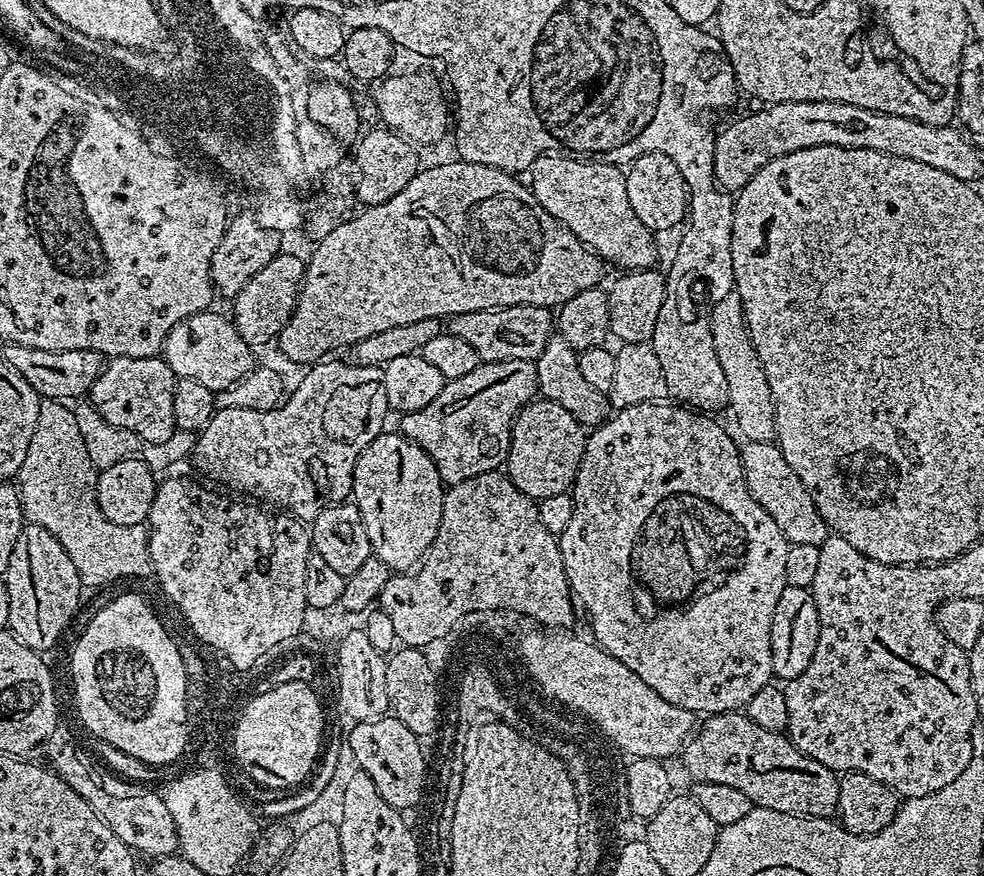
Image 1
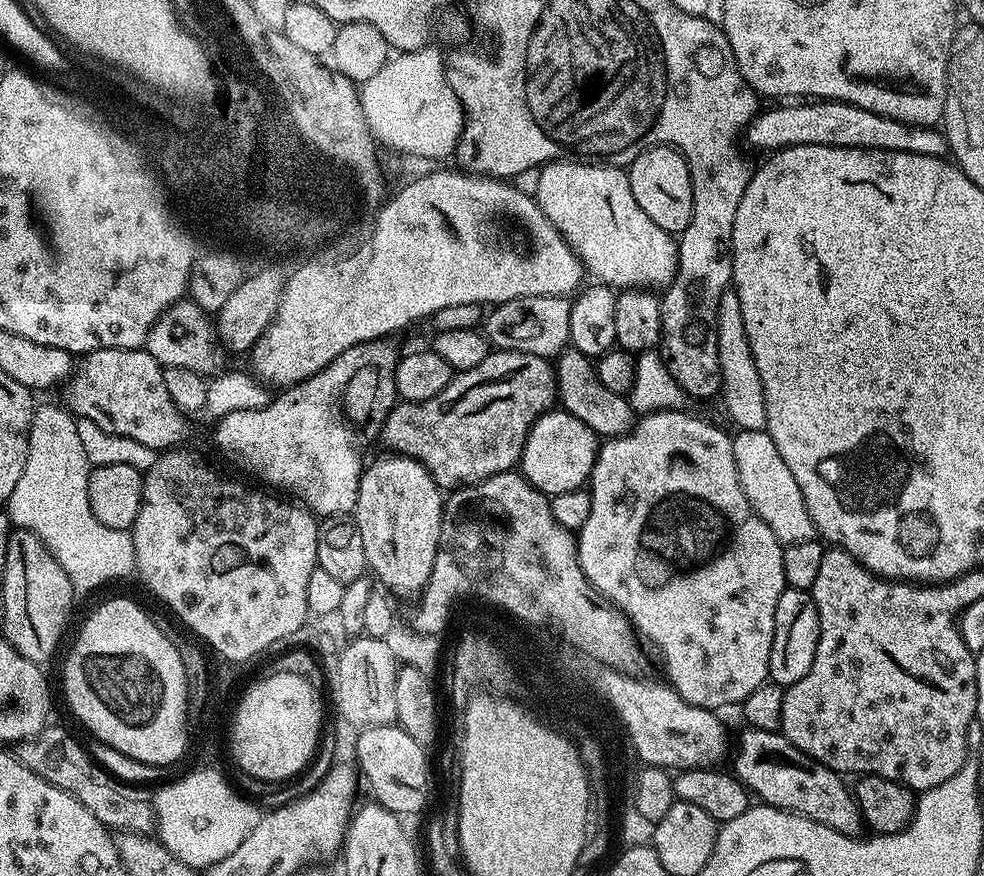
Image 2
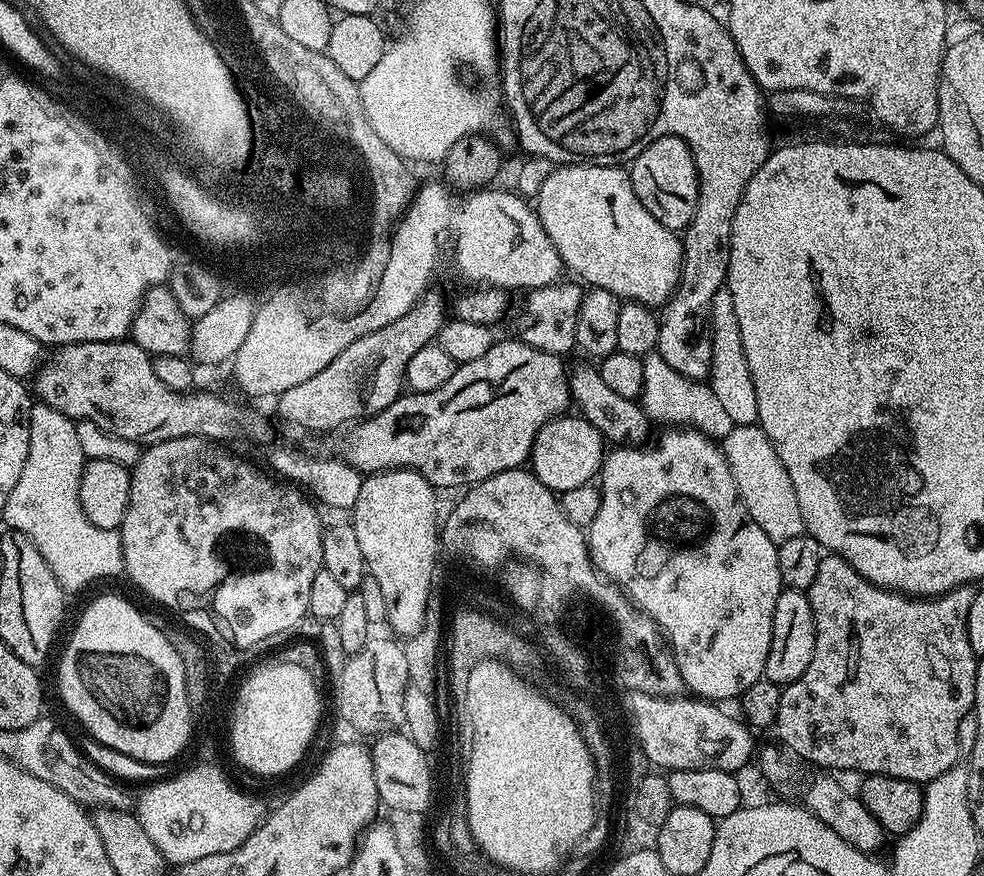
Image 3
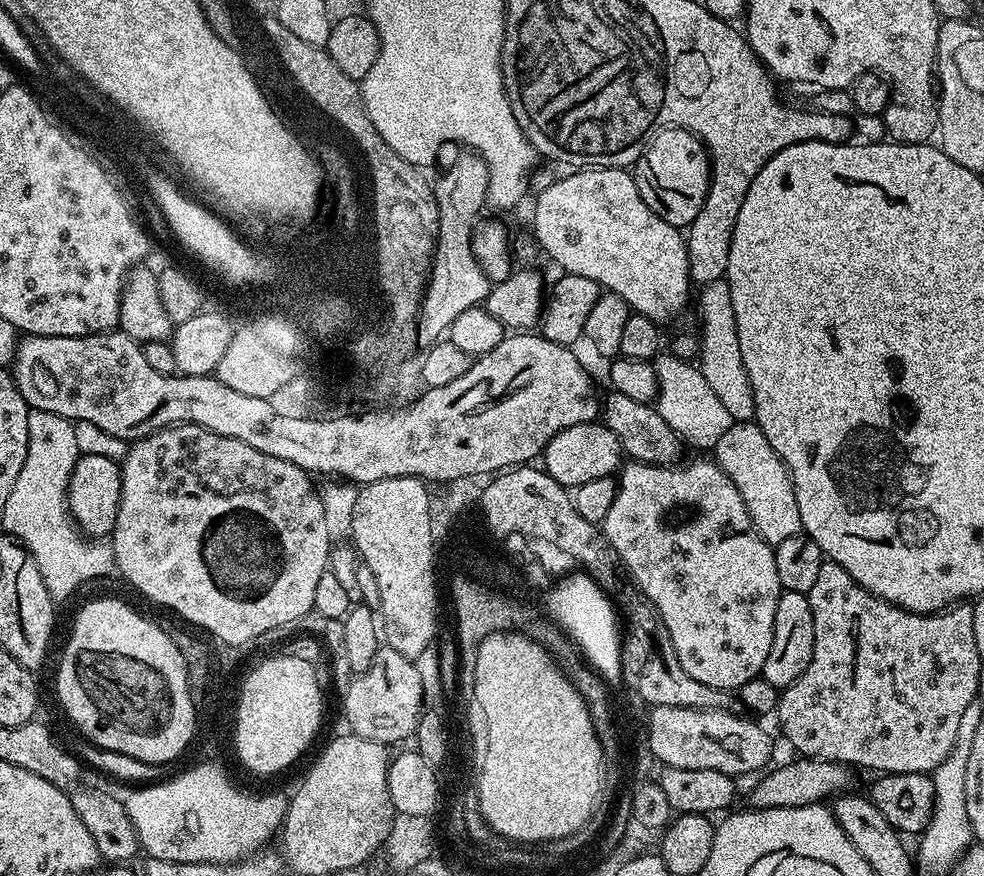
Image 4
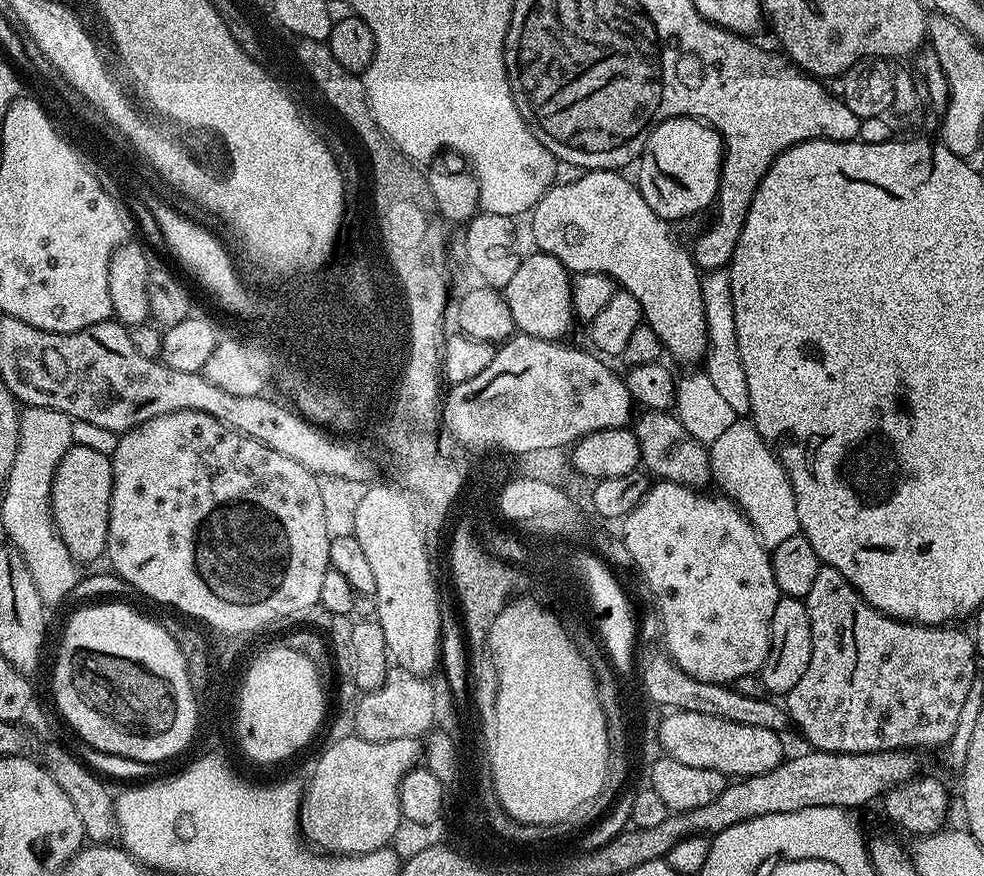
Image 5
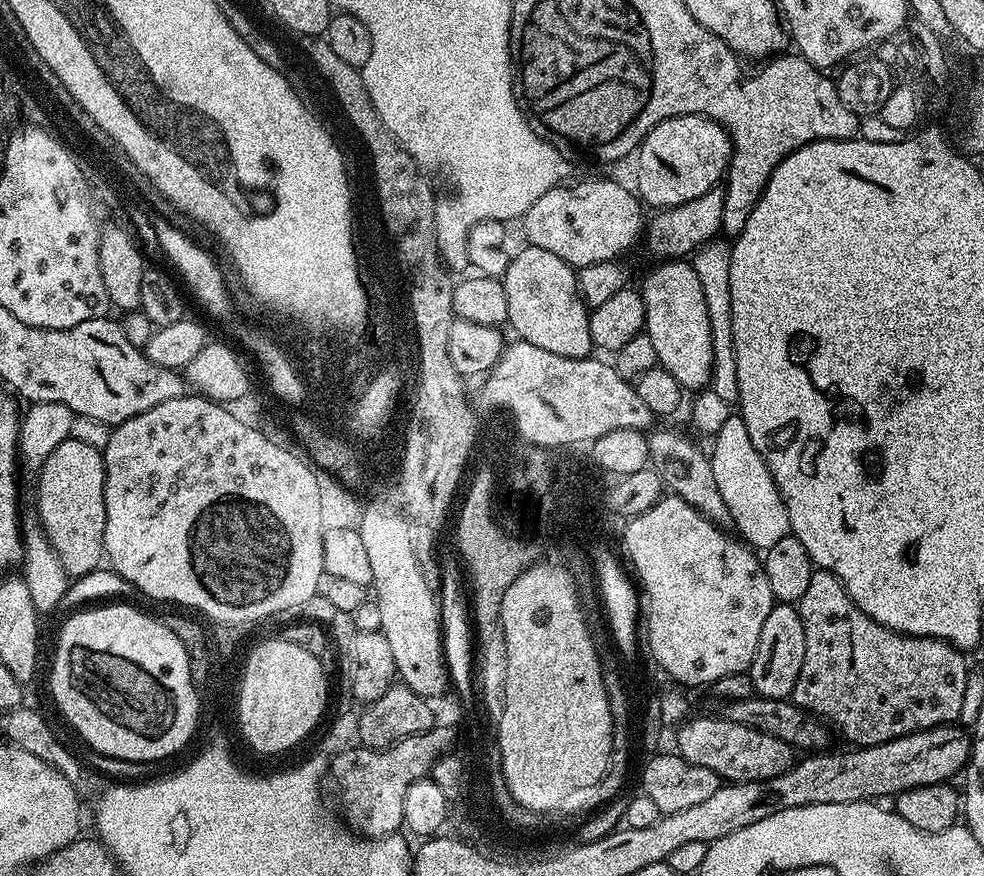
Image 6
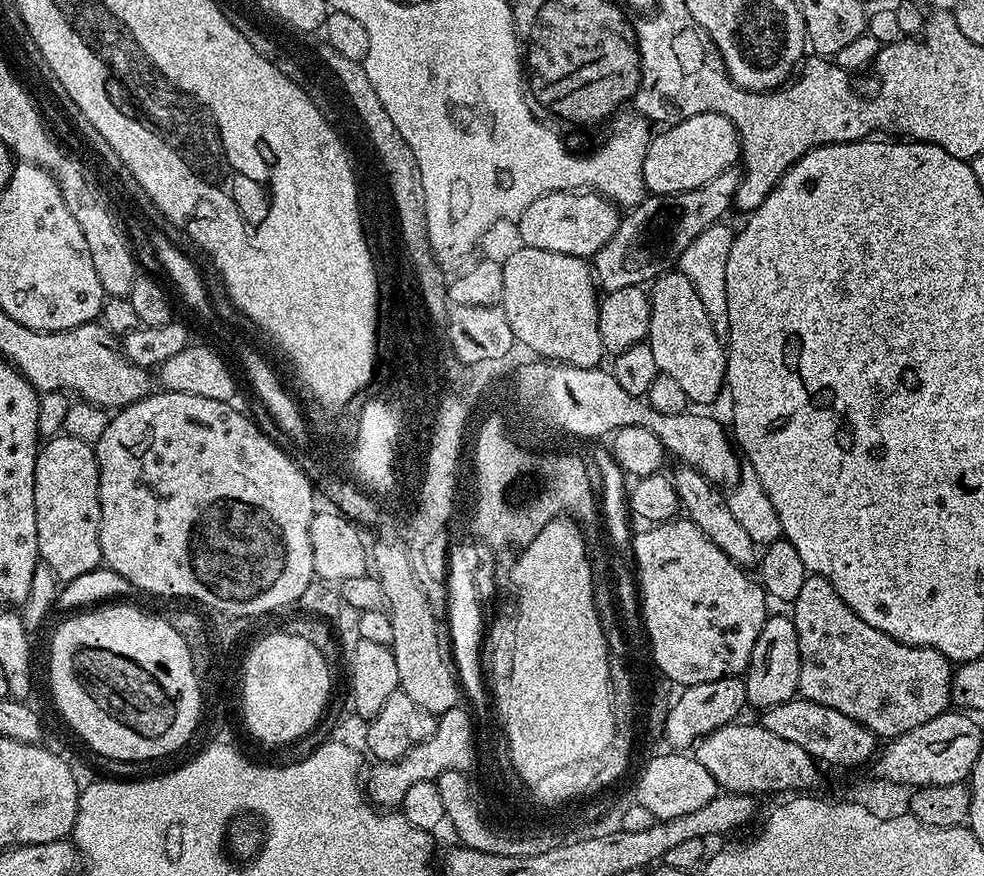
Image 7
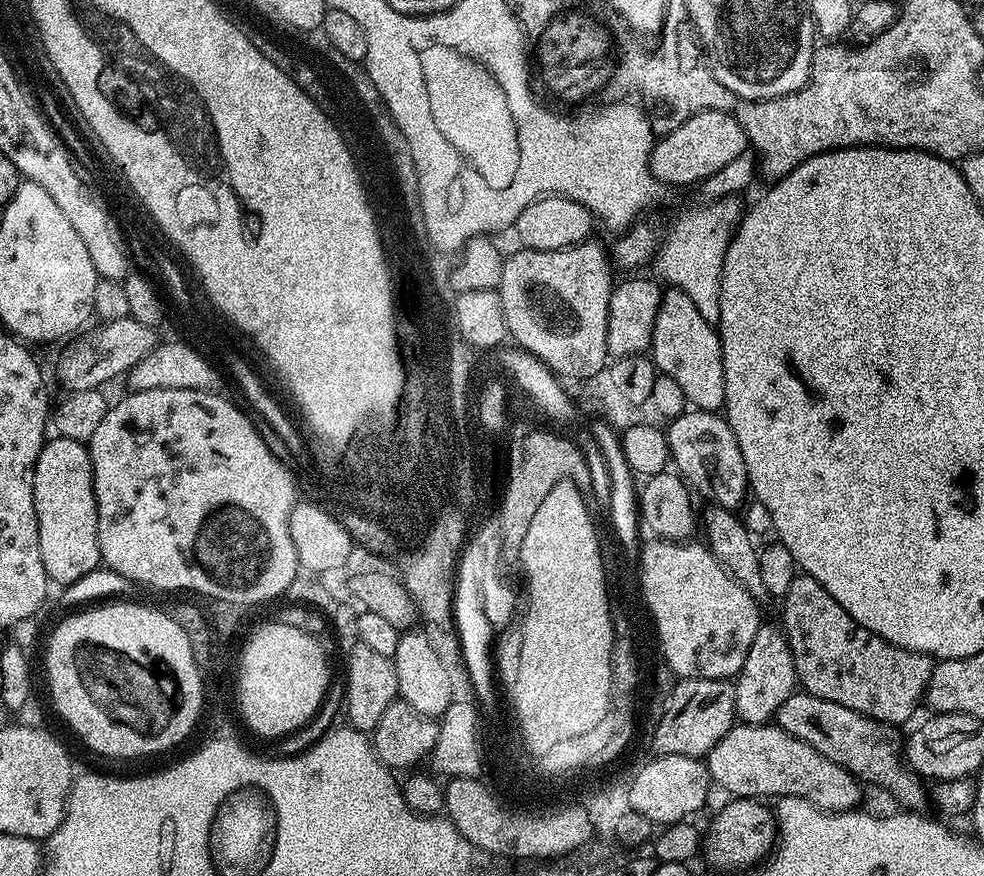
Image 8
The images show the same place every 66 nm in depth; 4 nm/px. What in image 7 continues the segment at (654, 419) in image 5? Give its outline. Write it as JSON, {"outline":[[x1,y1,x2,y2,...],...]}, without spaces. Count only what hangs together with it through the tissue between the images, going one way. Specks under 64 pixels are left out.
{"outline":[[680,466,677,469,676,473,671,473,670,479,676,497,680,499,683,515,692,520,694,526,698,526,698,530,702,530,702,534,706,534,706,538,710,538,710,542,714,542,714,546,718,546,718,550,726,554,726,558,733,560,740,568,751,569,751,564,753,567,758,560,758,545,731,514,727,495,717,485,711,484,698,470,687,466]]}

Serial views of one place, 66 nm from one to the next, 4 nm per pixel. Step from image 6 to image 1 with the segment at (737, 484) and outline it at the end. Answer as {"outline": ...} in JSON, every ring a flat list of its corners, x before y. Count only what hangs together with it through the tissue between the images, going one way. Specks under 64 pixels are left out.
{"outline":[[745,441,739,449,748,488,759,505,778,523,778,528,788,542,820,546,830,534,830,529,818,514,810,492,802,485,798,474,794,473,785,456,781,454,779,445,773,441]]}

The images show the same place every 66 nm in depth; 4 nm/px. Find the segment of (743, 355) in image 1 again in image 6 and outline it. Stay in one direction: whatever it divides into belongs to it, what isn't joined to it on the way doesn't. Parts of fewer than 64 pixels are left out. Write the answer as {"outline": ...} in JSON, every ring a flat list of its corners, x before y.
{"outline":[[709,242,691,257,692,269,698,274,698,282,702,282,702,294,706,294,707,313,710,314,711,344,714,346,714,362,712,363,712,383,710,390,727,403,737,401,738,374,737,359,734,358,733,318,730,306,730,258,729,245,721,242]]}

